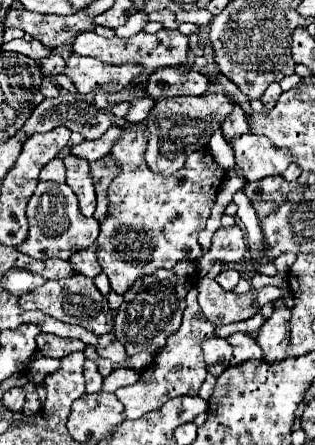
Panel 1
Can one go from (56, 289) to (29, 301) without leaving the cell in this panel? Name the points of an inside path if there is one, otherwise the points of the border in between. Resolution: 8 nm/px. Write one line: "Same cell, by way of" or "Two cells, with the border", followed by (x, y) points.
Same cell, by way of (44, 299)

